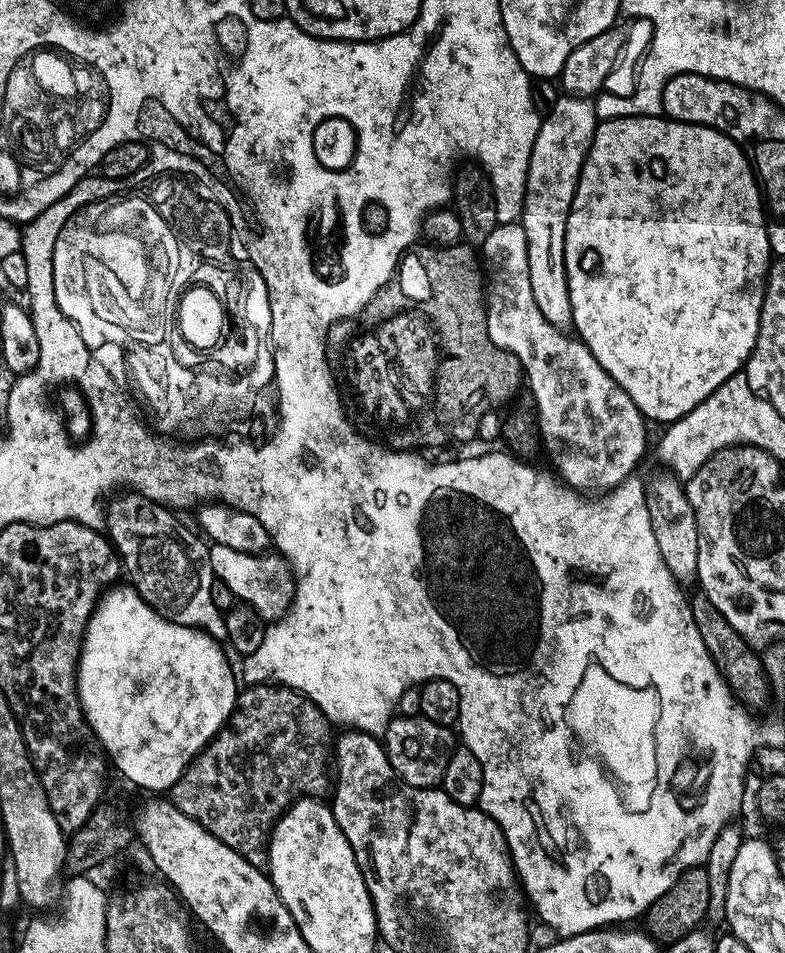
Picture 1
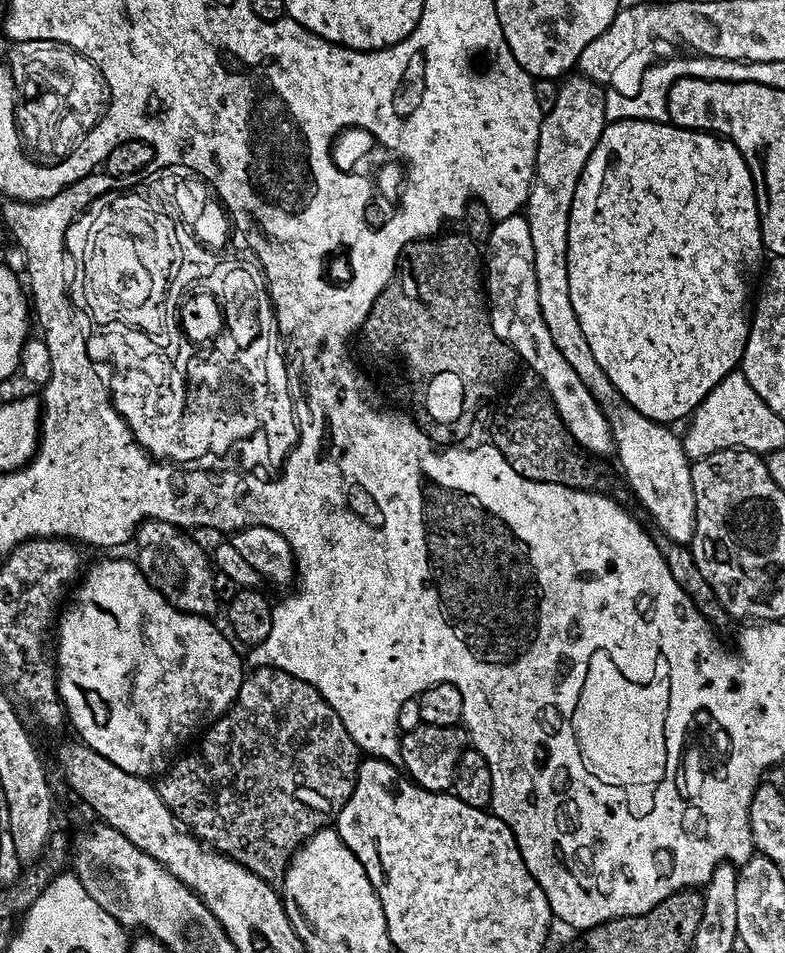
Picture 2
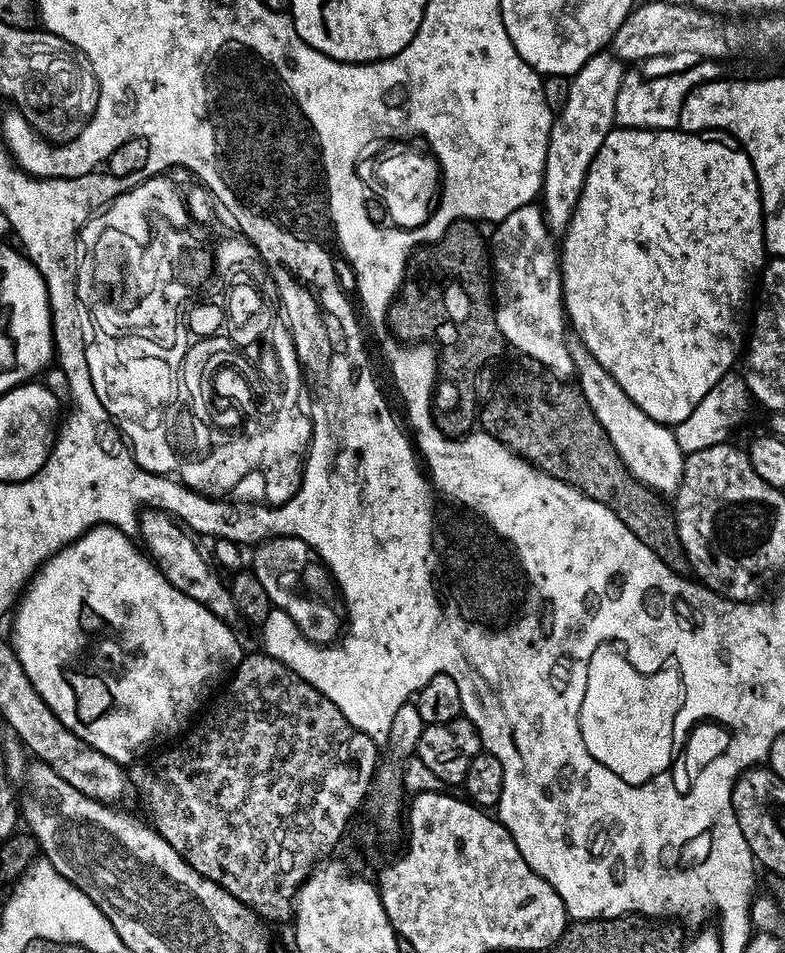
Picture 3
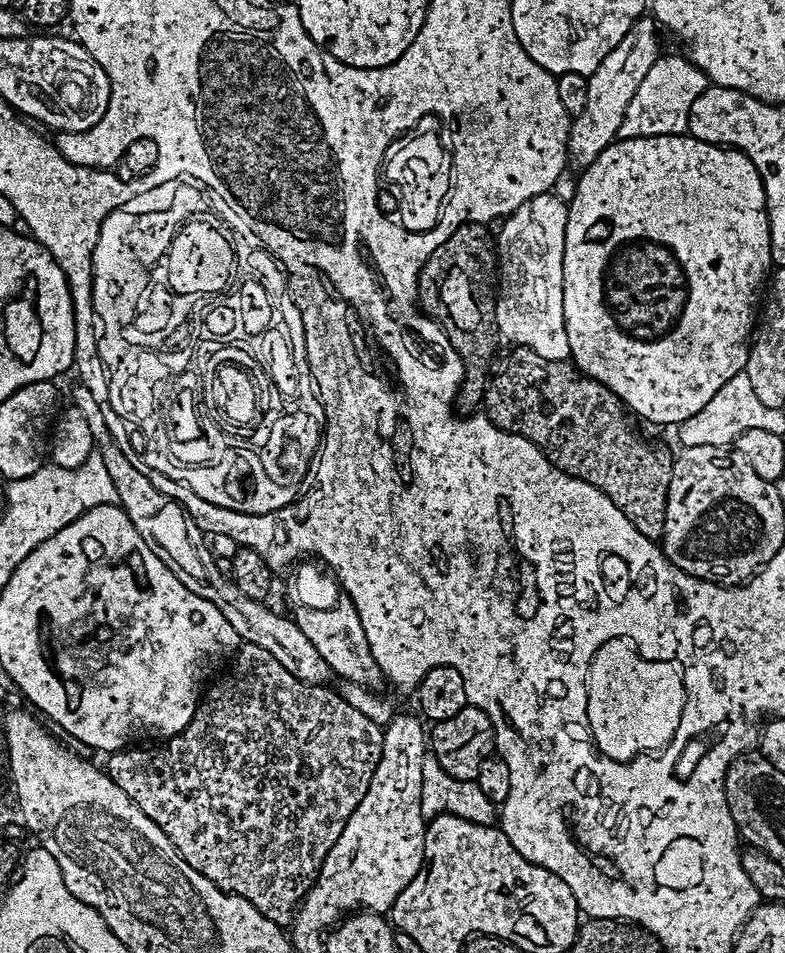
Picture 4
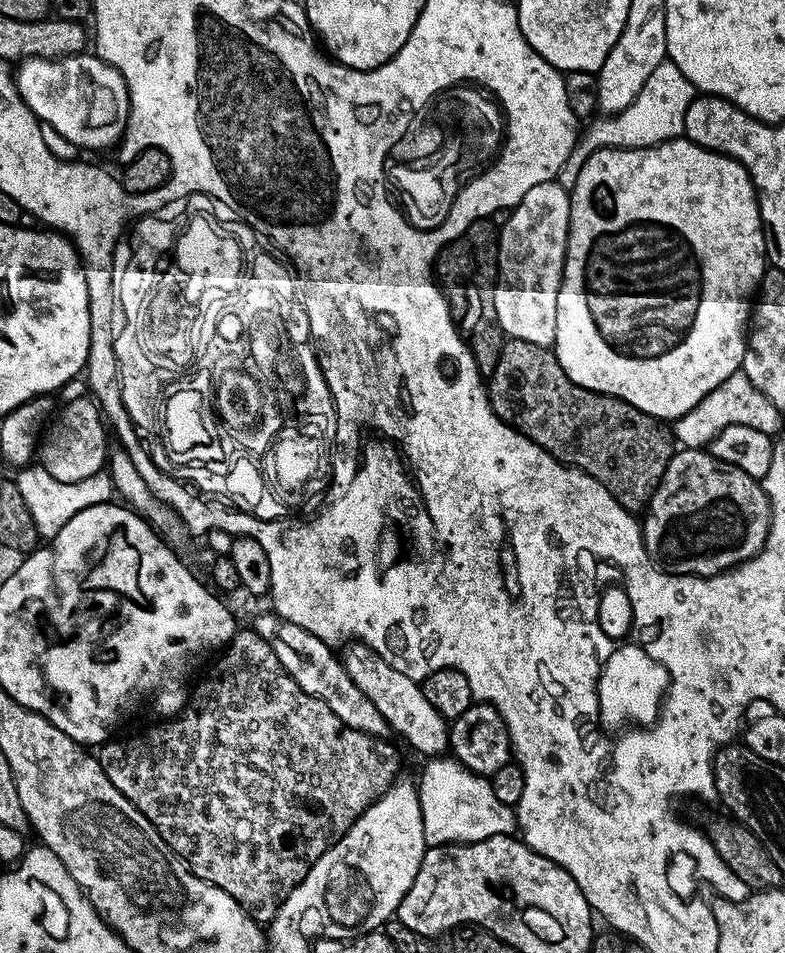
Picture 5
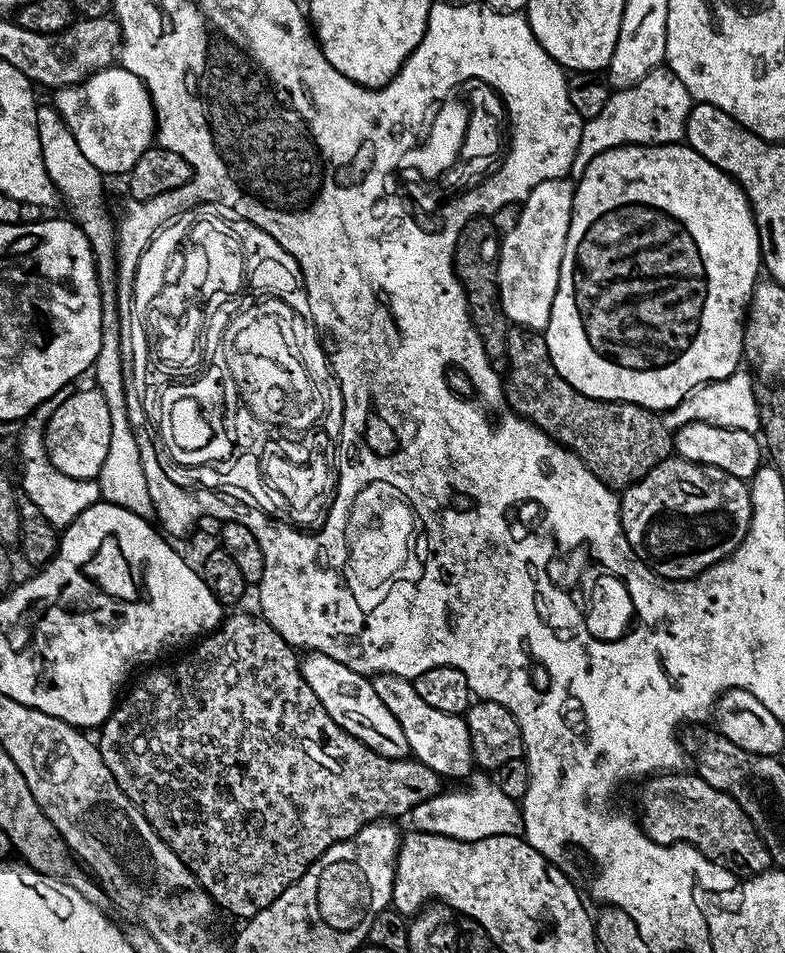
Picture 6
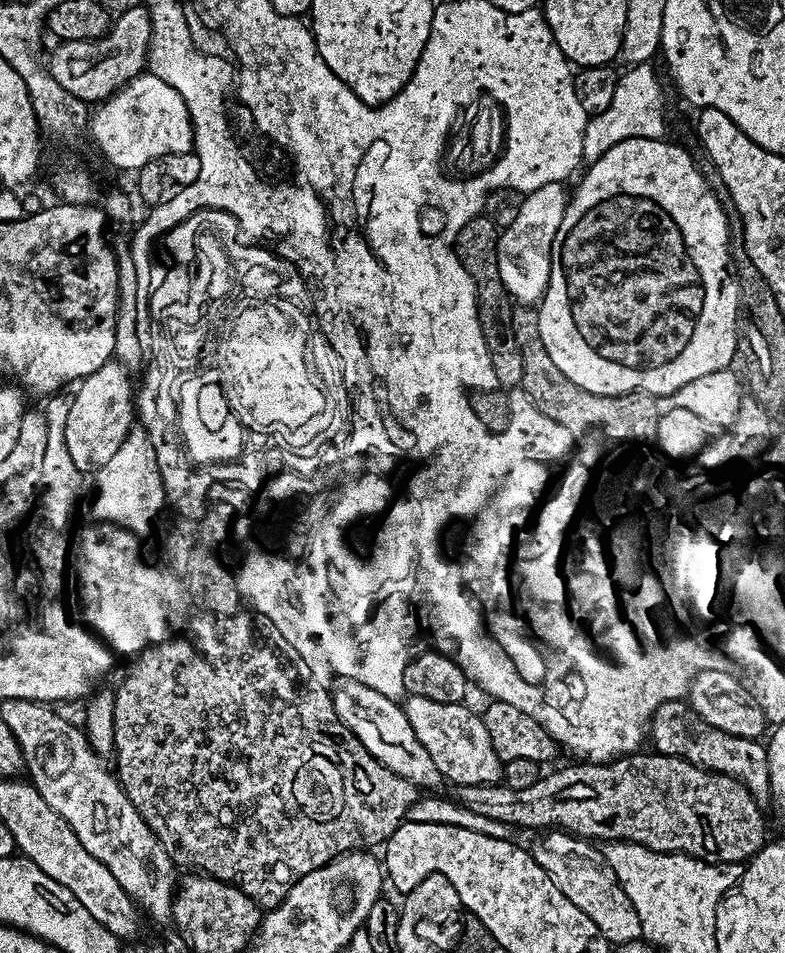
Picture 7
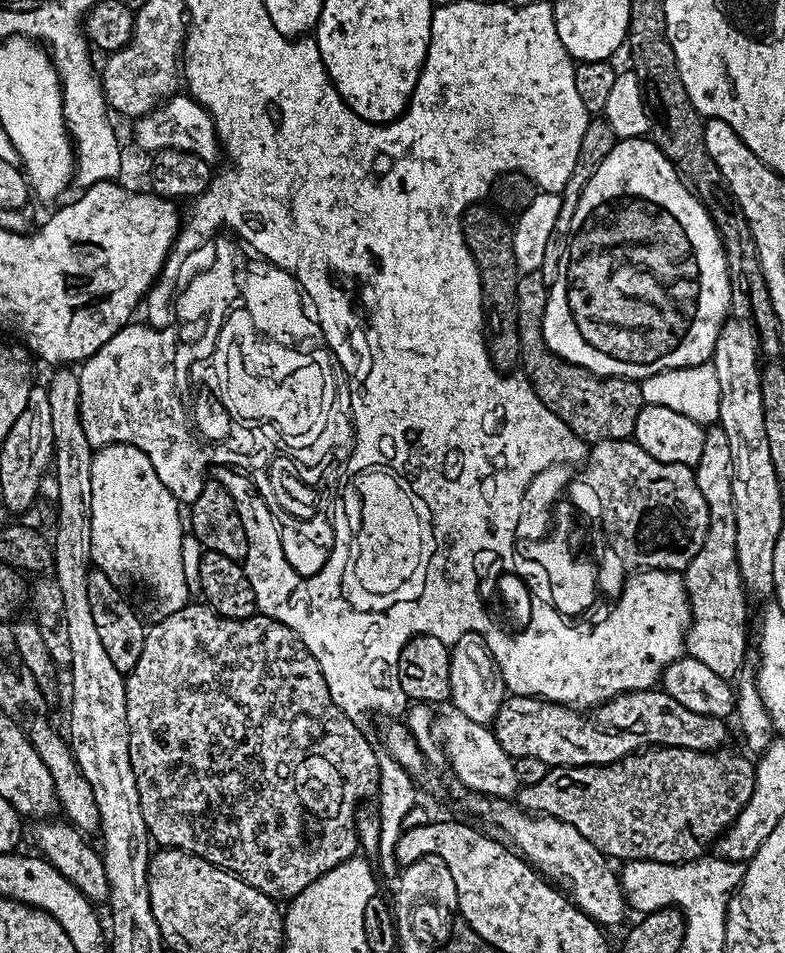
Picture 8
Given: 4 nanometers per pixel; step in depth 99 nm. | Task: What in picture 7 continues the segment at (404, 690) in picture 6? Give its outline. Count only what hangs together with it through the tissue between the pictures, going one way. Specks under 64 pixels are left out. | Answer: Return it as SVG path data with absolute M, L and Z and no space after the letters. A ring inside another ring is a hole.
M408 696L402 704L403 710L416 738L430 754L431 761L441 772L447 783L494 784L501 779L502 761L490 746L483 717L468 708L467 703L431 702L428 698Z

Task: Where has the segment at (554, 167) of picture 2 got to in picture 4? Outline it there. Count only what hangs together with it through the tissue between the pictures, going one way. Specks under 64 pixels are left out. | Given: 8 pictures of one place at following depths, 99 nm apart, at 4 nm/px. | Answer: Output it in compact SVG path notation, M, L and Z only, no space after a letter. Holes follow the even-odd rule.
M655 19L636 20L626 34L626 38L622 38L622 42L618 42L618 46L614 46L614 50L606 54L598 70L594 70L591 76L587 77L586 106L582 106L582 110L575 113L568 134L567 155L571 159L573 156L580 166L594 162L594 158L598 158L600 151L620 136L622 118L626 114L626 106L630 98L634 96L634 90L638 90L638 82L646 78L650 66L654 66L654 62L662 55L660 40L656 37L656 28L658 29L658 24Z

